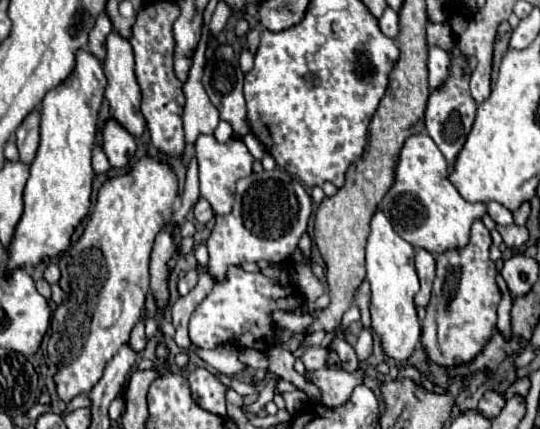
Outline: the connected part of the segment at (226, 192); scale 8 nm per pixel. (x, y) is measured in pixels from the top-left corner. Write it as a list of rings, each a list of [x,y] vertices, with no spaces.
[[[201,135],[195,141],[195,157],[199,165],[199,183],[201,183],[201,197],[205,197],[215,213],[231,213],[235,201],[235,183],[241,177],[253,173],[253,155],[247,151],[245,143],[237,137],[231,137],[225,143],[217,143],[213,135]]]

